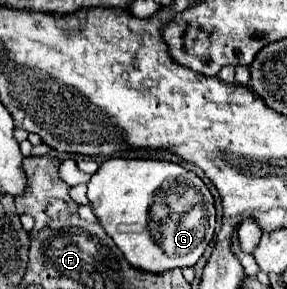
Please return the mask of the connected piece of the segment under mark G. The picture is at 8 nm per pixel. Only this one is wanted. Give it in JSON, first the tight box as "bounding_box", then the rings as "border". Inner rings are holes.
{"bounding_box":[87,159,215,273],"border":[[[107,159],[87,183],[87,197],[99,225],[115,241],[127,263],[145,273],[193,267],[215,233],[215,203],[205,183],[185,167],[153,159]]]}

